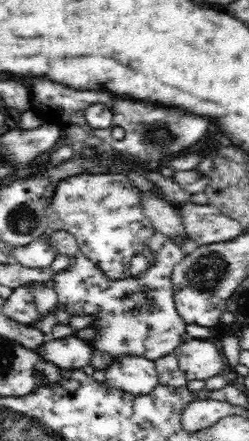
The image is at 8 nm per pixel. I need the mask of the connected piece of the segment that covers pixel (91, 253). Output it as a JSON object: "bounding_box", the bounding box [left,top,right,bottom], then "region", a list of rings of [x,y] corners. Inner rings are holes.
{"bounding_box":[46,175,156,279],"region":[[[76,175],[54,187],[46,217],[54,231],[68,231],[78,241],[80,253],[98,265],[106,279],[132,277],[132,259],[142,257],[156,227],[142,209],[142,193],[124,175]]]}

